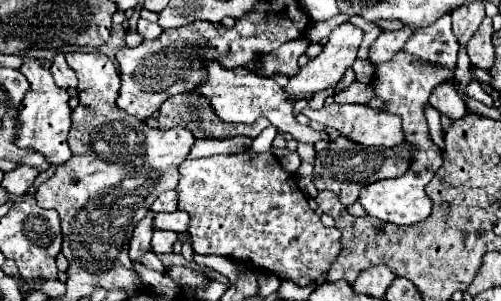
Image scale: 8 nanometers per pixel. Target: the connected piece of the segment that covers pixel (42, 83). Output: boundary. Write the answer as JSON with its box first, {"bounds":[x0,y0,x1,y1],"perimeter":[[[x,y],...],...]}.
{"bounds":[16,58,70,164],"perimeter":[[[24,58],[24,64],[20,72],[26,76],[30,82],[30,90],[24,96],[20,104],[20,132],[16,144],[20,148],[34,148],[36,152],[42,152],[50,164],[62,164],[70,158],[70,146],[66,144],[66,136],[70,130],[70,106],[68,106],[68,92],[64,88],[58,88],[52,74],[40,66],[38,60],[34,58]]]}

